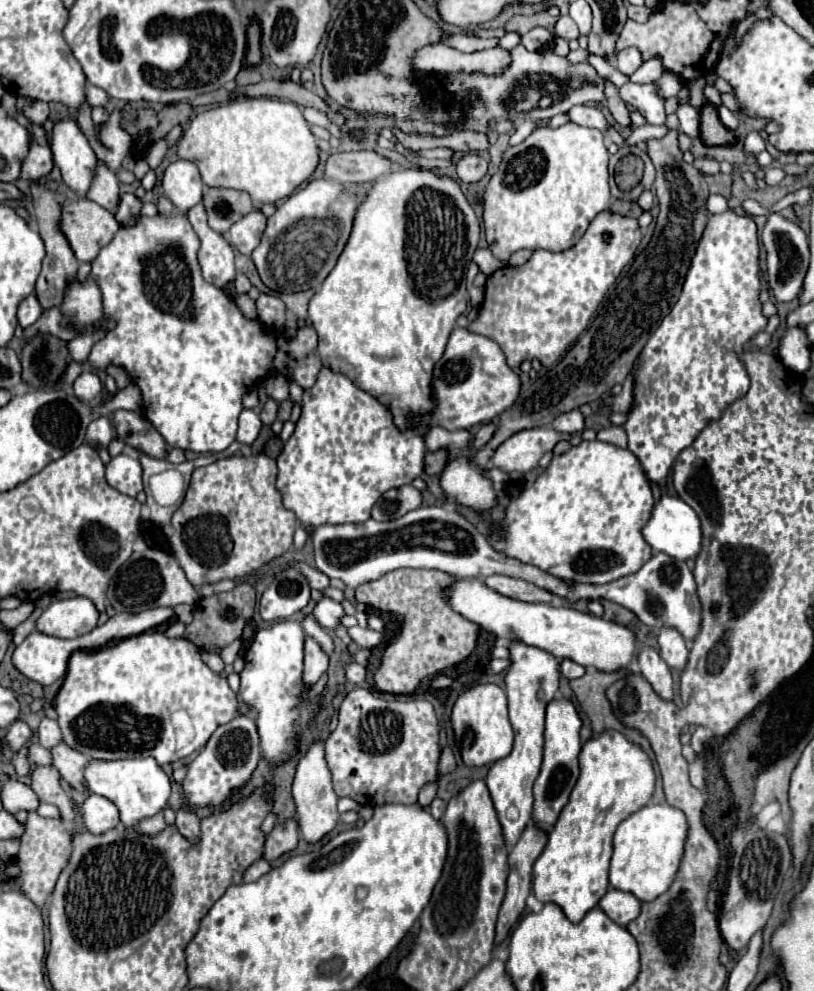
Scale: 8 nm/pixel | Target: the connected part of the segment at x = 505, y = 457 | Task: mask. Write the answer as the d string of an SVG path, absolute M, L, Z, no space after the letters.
M534 427L518 431L496 449L492 463L504 473L532 471L538 465L540 457L546 451L552 451L554 445L562 439L568 439L568 435L552 427Z

